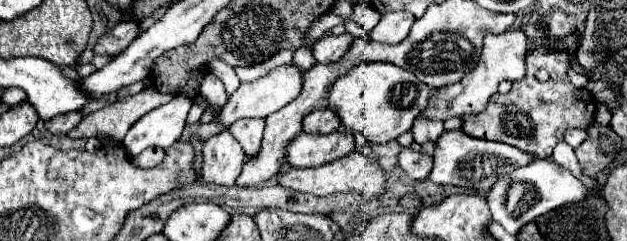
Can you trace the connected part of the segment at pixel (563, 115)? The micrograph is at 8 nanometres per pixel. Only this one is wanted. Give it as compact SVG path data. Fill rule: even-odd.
M535 49L527 55L527 77L519 83L513 83L511 91L501 95L495 93L487 105L487 109L479 115L463 117L463 131L471 137L501 141L511 147L517 147L525 153L533 153L535 157L549 159L555 145L563 139L563 133L571 127L587 129L595 119L597 103L591 97L581 97L581 91L573 87L567 79L569 57L563 51ZM537 69L547 69L549 81L541 83L535 79Z

